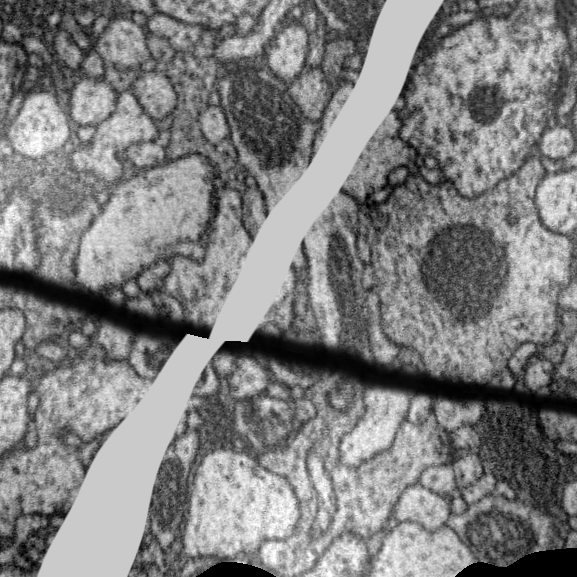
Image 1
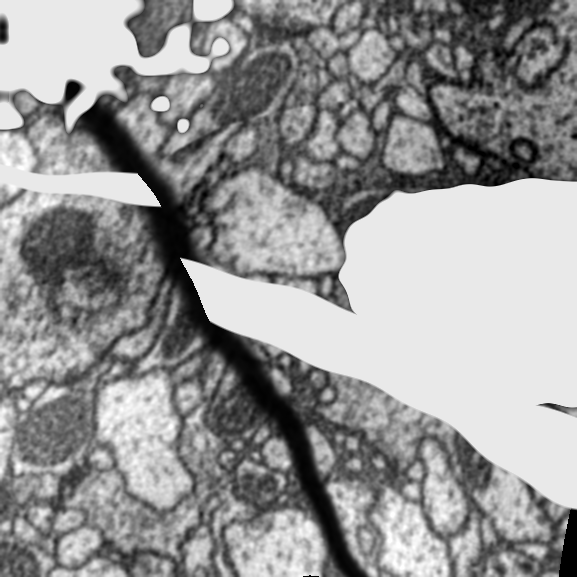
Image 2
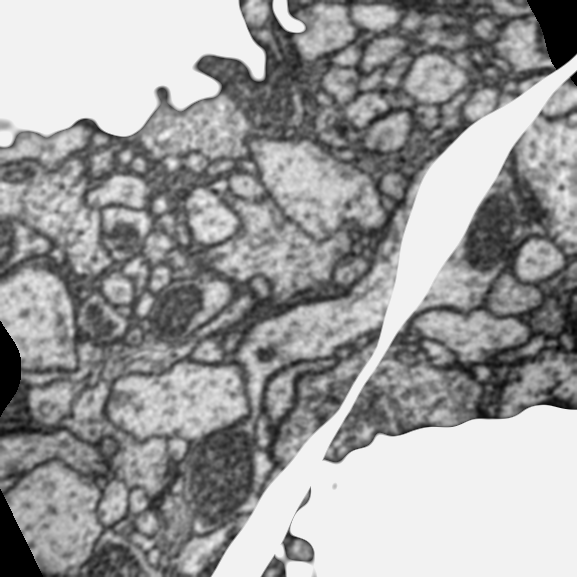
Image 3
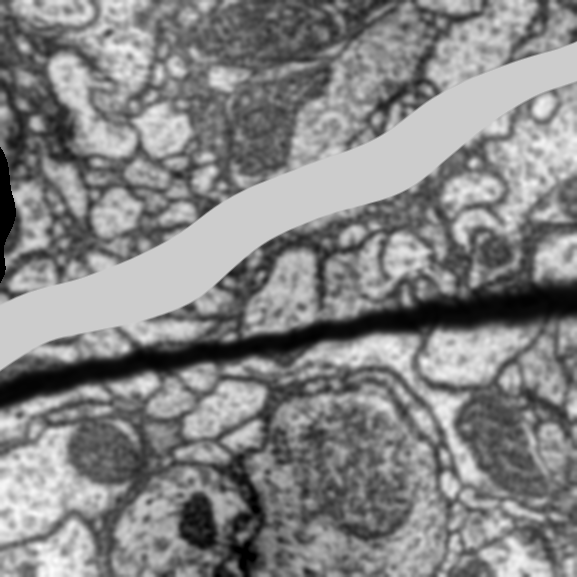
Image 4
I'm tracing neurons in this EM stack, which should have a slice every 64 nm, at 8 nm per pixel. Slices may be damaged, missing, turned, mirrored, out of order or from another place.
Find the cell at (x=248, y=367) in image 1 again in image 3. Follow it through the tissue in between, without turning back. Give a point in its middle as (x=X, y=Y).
(x=116, y=290)

